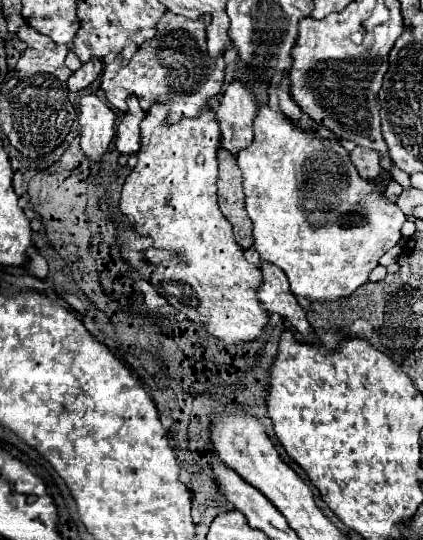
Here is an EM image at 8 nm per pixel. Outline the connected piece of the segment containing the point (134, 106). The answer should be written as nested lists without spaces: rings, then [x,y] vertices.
[[[134,94],[128,96],[128,112],[118,126],[118,140],[116,140],[116,148],[120,154],[138,152],[138,126],[144,116],[146,114],[140,110],[140,104],[134,98]]]

